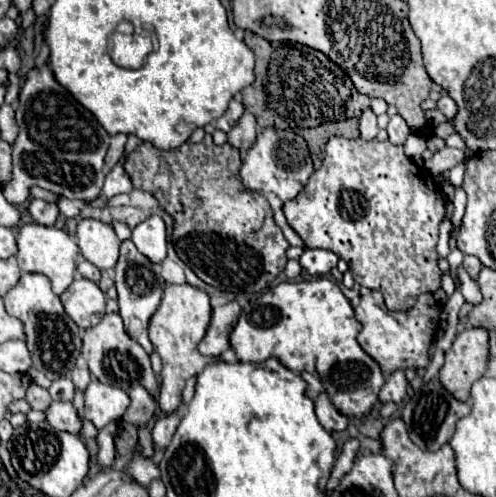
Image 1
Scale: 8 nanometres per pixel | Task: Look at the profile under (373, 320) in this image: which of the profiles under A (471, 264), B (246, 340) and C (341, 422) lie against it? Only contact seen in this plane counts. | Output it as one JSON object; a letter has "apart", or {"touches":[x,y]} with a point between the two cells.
{"A":"apart","B":{"touches":[362,348]},"C":"apart"}

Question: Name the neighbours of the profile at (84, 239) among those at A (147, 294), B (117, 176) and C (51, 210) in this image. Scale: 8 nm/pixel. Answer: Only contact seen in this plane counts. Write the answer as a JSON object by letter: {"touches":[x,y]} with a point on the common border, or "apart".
{"A":{"touches":[118,256]},"B":"apart","C":"apart"}

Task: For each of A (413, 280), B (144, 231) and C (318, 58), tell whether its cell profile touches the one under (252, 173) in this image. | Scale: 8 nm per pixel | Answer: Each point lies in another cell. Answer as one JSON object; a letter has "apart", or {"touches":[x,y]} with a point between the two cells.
{"A":{"touches":[301,189]},"B":"apart","C":{"touches":[278,127]}}

